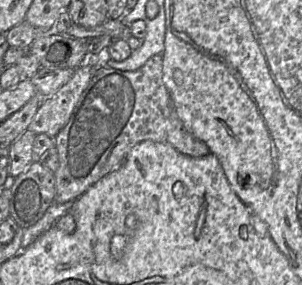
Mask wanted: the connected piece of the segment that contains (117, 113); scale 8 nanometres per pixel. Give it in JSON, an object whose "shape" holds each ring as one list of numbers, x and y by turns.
{"shape":[[156,54,135,71,120,71,110,67,102,67,94,71,68,123,54,137,54,145,59,158,59,167,53,173,55,178,54,202,75,201,102,177,119,167,131,149,143,141,166,143,178,152,195,158,210,154,208,146,190,134,179,119,163,82,162,66,162,54]]}

